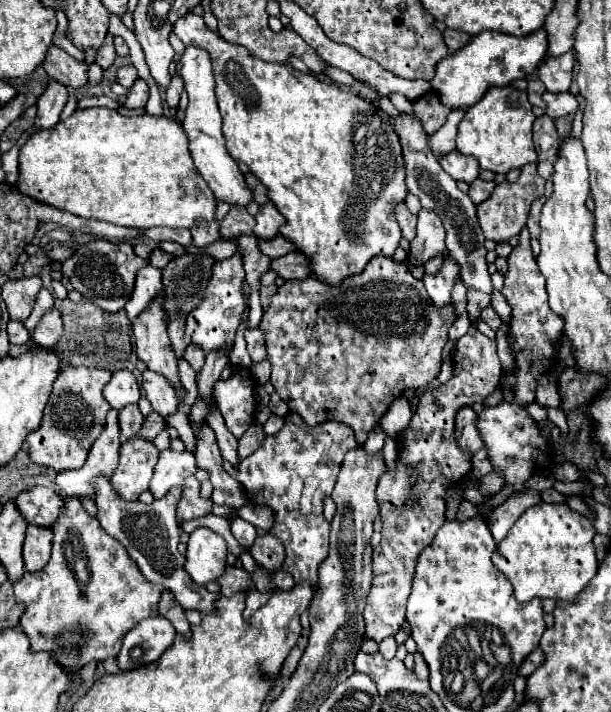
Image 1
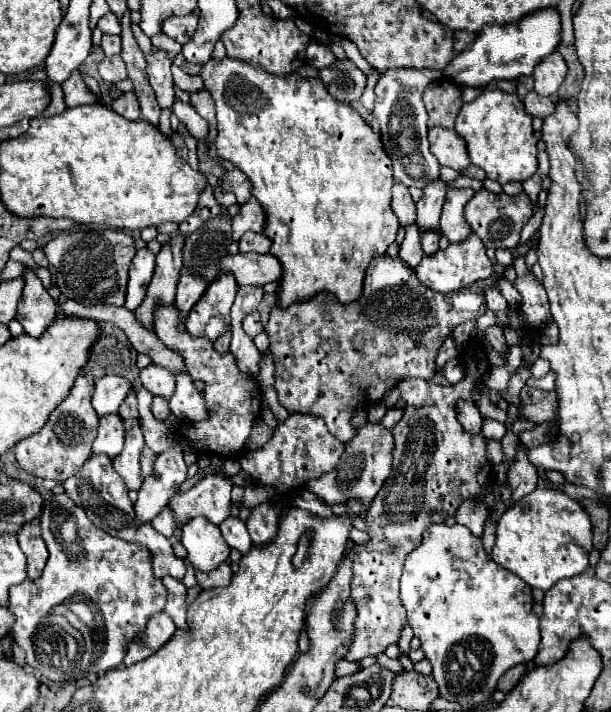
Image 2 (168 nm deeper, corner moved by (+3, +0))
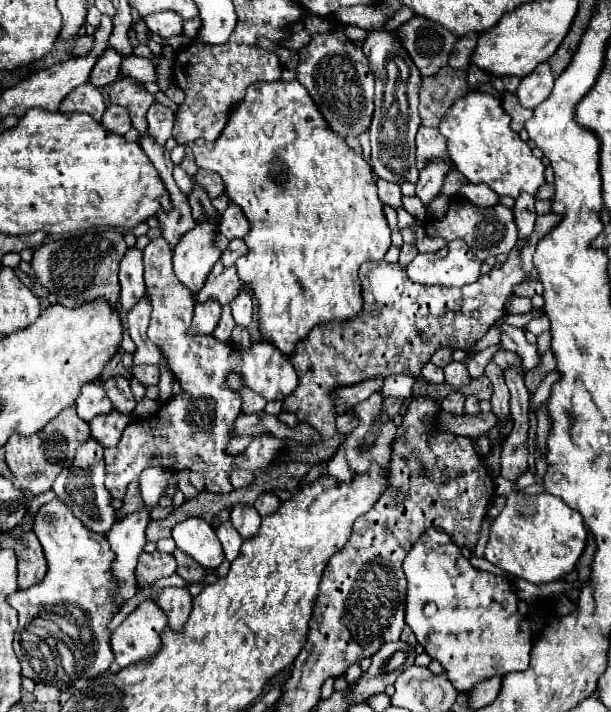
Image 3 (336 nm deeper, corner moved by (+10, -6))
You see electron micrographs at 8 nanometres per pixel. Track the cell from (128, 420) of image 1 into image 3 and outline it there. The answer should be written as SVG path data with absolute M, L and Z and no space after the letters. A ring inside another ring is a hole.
M113 377L113 379L107 379L101 383L101 387L105 389L107 397L111 399L113 407L121 413L133 413L137 401L131 393L131 387L129 387L129 379L125 377Z

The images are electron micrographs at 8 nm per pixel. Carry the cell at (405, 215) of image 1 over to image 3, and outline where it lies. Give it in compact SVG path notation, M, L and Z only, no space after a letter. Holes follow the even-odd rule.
M377 177L377 189L379 189L379 199L383 203L391 205L393 209L401 207L401 189L399 189L397 183L391 183L391 181Z

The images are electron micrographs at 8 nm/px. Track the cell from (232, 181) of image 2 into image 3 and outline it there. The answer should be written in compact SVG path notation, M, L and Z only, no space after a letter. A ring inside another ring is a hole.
M199 169L195 175L193 175L193 181L203 187L207 191L207 195L211 199L223 195L223 183L221 183L221 177L213 171L205 171L205 169Z

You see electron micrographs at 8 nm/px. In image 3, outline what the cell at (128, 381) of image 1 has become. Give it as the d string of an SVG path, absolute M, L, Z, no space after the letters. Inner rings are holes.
M95 381L95 383L87 383L81 387L81 393L75 401L75 407L77 407L77 415L83 419L83 421L91 421L93 417L113 409L109 397L105 395L103 387Z

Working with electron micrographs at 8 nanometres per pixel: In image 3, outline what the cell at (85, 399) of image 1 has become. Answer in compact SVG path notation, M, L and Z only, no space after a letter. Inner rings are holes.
M67 407L57 415L57 419L49 421L41 431L25 437L25 435L11 435L5 443L5 461L17 481L17 485L25 491L31 491L33 495L41 495L53 487L55 477L65 469L75 455L75 449L89 439L91 431L89 425L79 419L75 407Z

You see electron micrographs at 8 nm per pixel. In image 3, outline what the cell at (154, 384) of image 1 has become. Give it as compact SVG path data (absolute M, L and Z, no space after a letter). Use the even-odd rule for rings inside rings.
M139 365L133 367L133 377L137 377L145 387L159 383L159 367L155 365Z

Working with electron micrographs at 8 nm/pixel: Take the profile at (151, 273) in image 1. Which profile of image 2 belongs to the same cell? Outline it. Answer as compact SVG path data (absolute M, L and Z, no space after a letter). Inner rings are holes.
M140 249L132 261L130 267L130 279L128 279L128 291L126 291L126 303L124 307L134 311L142 299L146 297L148 283L154 273L154 255L148 249Z

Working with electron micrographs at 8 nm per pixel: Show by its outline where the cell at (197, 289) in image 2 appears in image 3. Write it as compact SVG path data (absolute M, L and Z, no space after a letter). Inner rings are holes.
M205 217L201 221L195 221L195 227L189 229L179 243L173 249L173 267L175 267L175 275L181 279L181 283L185 283L185 287L189 287L191 293L197 293L197 289L201 289L201 285L205 283L205 277L209 275L209 271L213 269L213 265L219 261L221 251L215 247L215 231L217 231L217 223L211 217Z

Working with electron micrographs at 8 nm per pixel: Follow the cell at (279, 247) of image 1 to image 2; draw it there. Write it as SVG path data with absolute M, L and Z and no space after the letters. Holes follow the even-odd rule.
M244 233L238 245L240 245L240 253L268 253L272 241L264 233Z

